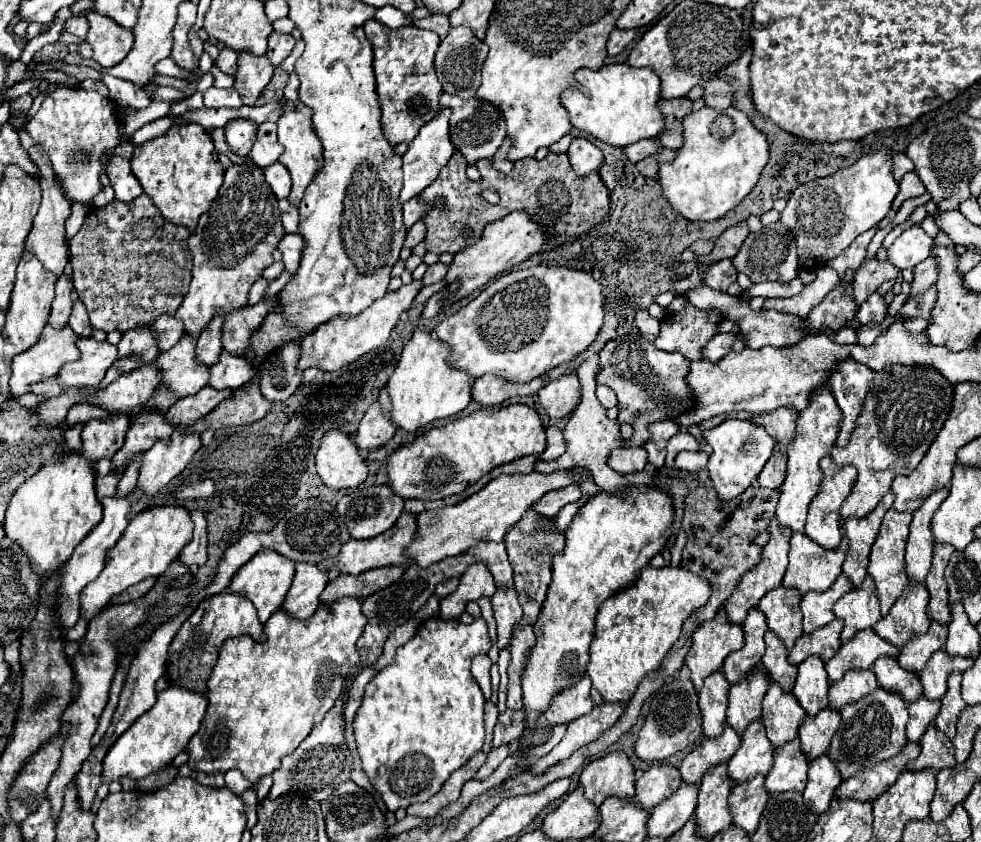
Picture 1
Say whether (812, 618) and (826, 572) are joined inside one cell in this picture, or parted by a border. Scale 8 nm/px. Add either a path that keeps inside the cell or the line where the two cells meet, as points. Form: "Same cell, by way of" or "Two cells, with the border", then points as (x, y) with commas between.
Two cells, with the border (802, 596), (805, 596), (805, 593), (808, 592), (827, 591), (837, 580), (837, 577), (842, 574)

